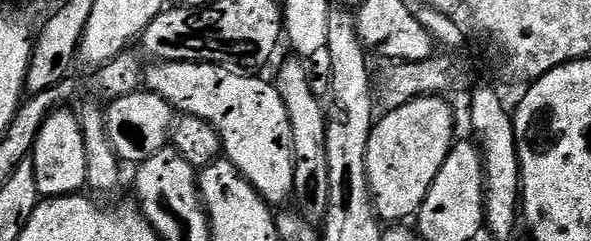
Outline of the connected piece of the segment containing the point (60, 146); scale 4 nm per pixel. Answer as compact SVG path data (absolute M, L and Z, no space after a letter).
M65 108L54 109L52 113L50 113L48 117L46 117L45 121L42 122L40 130L37 133L37 141L33 143L33 149L31 151L31 165L33 167L33 171L35 172L35 180L37 181L37 192L38 195L40 195L40 197L45 200L48 200L50 198L63 198L66 194L76 194L78 192L84 191L87 186L85 177L88 174L88 168L86 159L86 149L84 147L84 134L81 131L81 123L78 121L78 115L74 113L73 110L71 112L69 110L61 109Z

